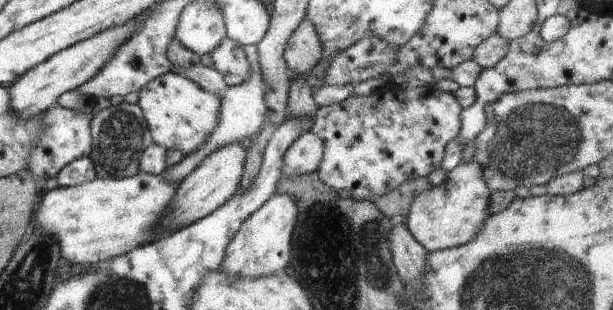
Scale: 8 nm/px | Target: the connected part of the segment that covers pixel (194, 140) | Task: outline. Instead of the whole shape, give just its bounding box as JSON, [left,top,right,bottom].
[139,72,221,156]

